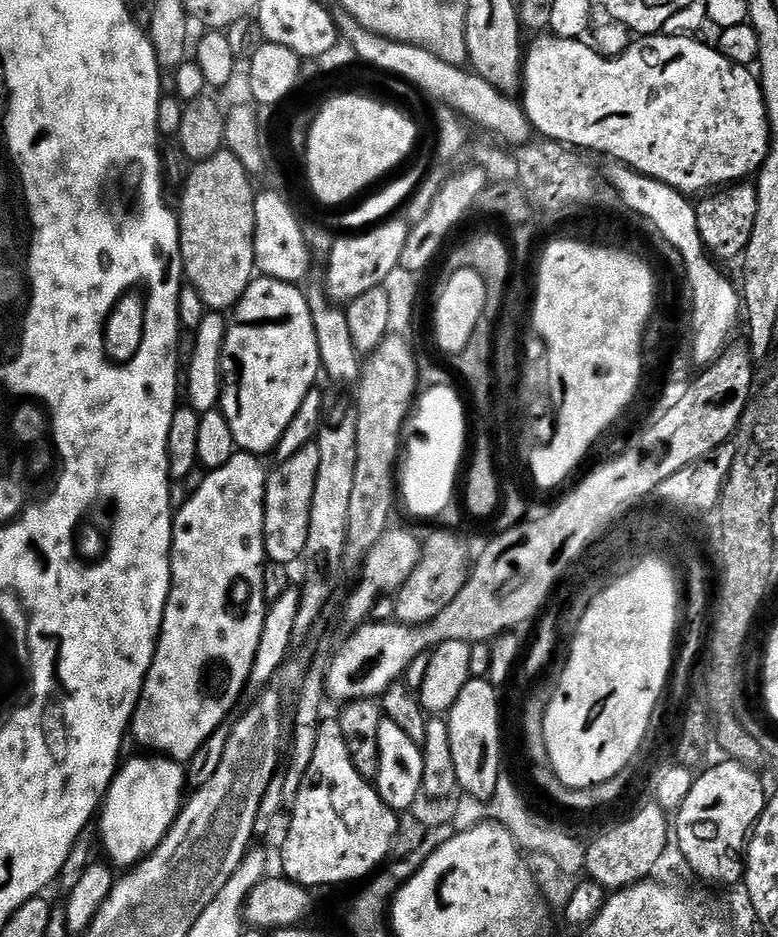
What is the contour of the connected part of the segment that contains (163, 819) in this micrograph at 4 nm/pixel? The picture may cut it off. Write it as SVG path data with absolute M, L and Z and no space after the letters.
M159 754L140 755L144 756L125 759L121 763L98 812L104 852L109 856L107 859L120 870L131 869L152 854L172 829L186 800L183 763Z

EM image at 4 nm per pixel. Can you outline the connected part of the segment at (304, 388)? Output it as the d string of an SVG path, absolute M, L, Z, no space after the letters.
M260 276L253 279L244 297L231 309L228 333L220 355L222 395L219 407L230 422L237 449L253 454L271 453L279 444L282 434L286 434L286 426L290 426L294 414L298 414L302 398L306 398L311 388L317 387L316 379L321 379L318 334L314 334L308 297L300 290L297 285Z

